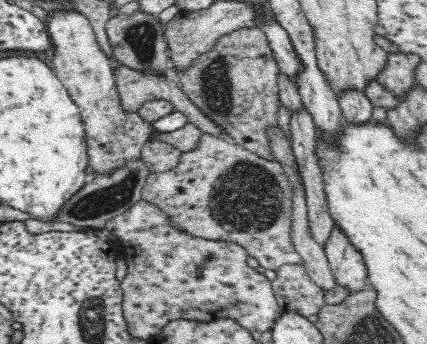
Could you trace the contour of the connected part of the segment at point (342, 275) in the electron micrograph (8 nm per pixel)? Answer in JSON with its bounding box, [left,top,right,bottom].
[324,227,369,294]

